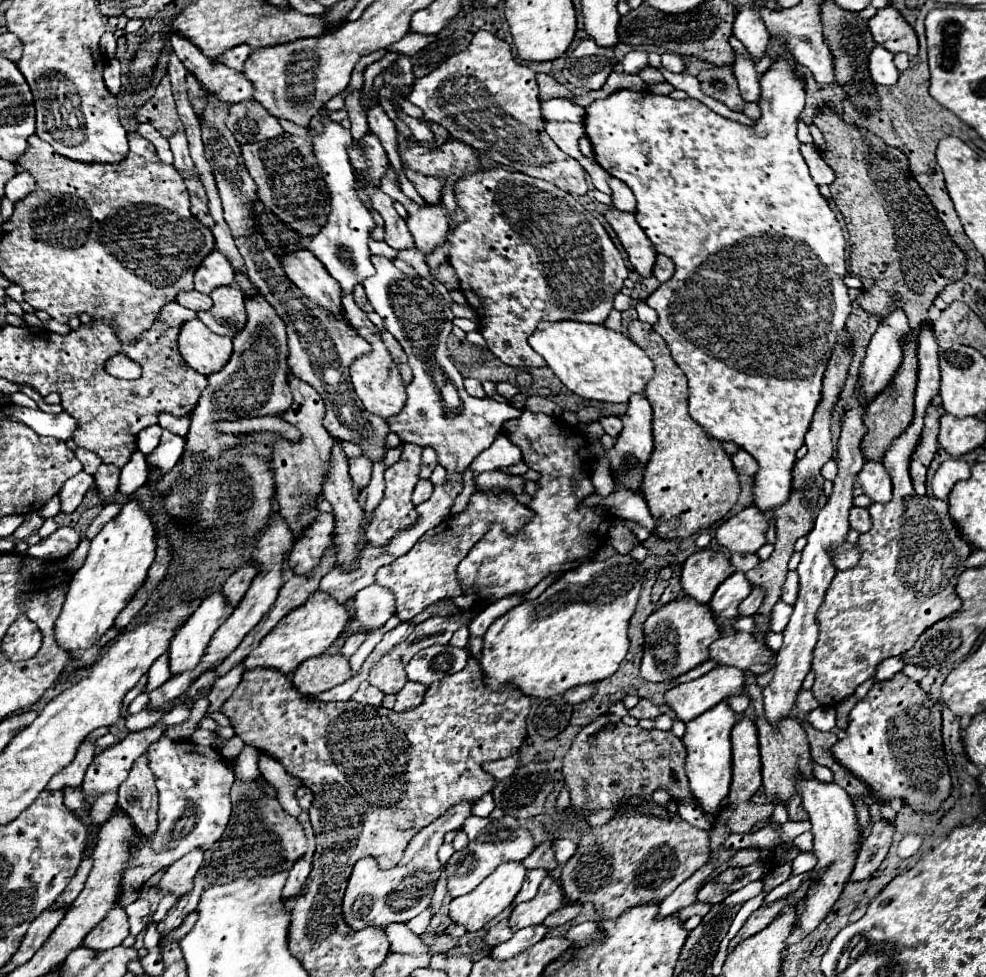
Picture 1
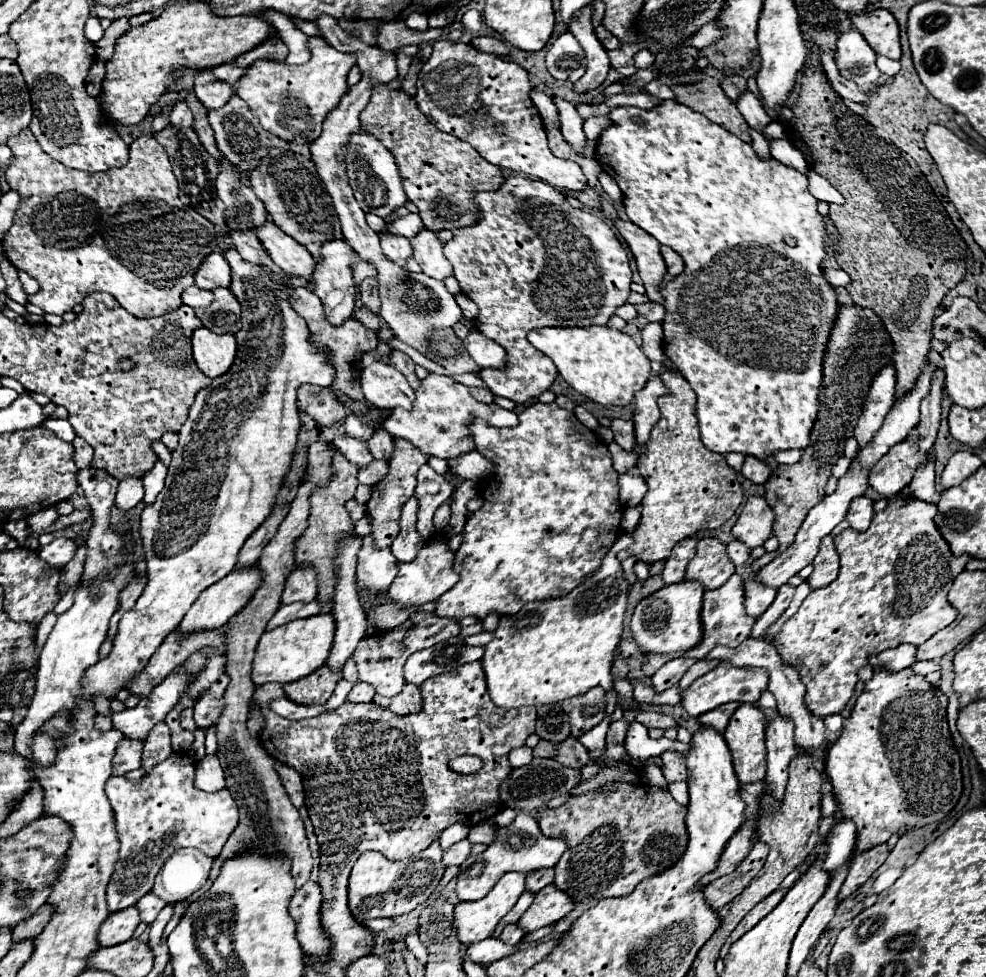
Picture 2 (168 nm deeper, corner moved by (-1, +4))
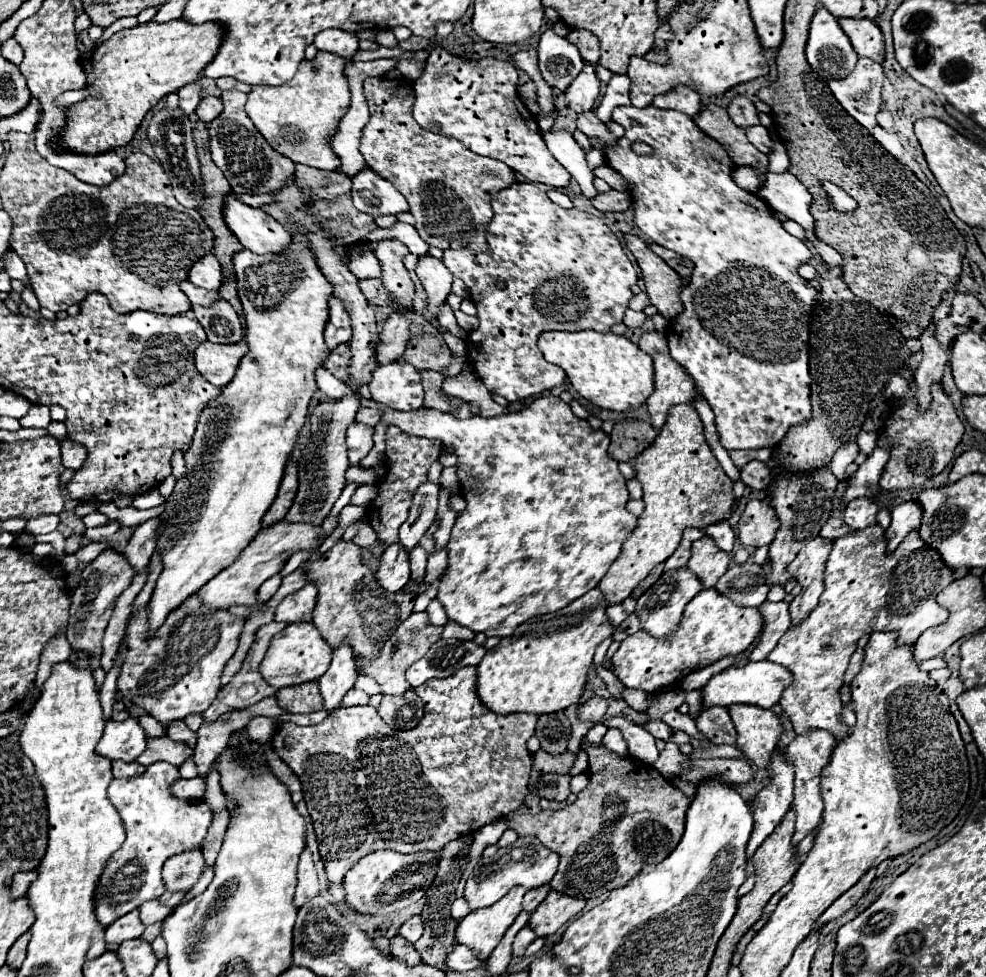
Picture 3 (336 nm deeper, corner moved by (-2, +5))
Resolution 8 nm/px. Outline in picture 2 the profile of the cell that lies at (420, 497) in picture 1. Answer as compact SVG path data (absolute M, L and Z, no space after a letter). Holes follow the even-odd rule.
M412 496L402 510L402 518L400 518L400 534L396 536L396 540L392 542L392 554L400 560L400 562L410 562L416 558L418 550L422 548L424 540L420 538L420 534L416 532L416 510L418 510L418 500Z

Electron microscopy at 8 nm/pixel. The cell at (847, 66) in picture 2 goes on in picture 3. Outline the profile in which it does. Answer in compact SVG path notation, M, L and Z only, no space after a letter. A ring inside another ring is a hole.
M827 9L817 11L811 21L807 61L815 71L825 73L829 79L845 79L859 61L849 37Z

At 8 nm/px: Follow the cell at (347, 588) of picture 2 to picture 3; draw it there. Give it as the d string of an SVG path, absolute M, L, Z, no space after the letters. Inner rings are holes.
M343 641L339 649L333 649L331 667L319 679L319 691L325 701L323 709L333 711L341 707L341 699L355 685L355 679L357 679L357 667L351 653L351 645Z

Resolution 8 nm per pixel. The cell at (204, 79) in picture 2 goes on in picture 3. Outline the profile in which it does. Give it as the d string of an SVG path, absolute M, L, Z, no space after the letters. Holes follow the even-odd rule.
M207 95L207 97L201 99L201 103L199 103L199 107L197 107L195 113L199 115L201 121L209 123L209 121L213 121L221 111L223 111L223 101L221 101L219 97L211 97L211 95Z

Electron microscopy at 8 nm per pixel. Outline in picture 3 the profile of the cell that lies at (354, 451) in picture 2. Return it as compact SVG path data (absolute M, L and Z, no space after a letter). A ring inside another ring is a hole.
M351 423L347 427L348 459L351 465L359 461L373 449L373 429L361 423Z

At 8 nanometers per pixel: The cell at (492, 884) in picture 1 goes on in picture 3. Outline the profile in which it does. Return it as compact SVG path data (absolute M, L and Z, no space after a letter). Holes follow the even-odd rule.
M517 885L487 909L475 909L465 915L457 925L457 941L467 945L481 961L485 961L519 915L525 891L523 885Z

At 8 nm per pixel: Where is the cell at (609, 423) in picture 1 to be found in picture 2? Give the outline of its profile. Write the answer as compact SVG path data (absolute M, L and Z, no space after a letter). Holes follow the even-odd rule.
M612 420L612 432L614 432L614 440L616 444L626 450L626 452L632 452L636 448L636 436L634 436L634 422L628 422L628 420Z

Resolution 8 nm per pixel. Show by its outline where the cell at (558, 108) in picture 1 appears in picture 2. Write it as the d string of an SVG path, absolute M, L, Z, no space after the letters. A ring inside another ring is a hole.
M554 98L554 104L560 112L560 132L564 136L564 142L572 146L572 150L584 158L594 158L594 150L586 146L586 136L582 130L582 116L576 112L576 108L560 98Z

